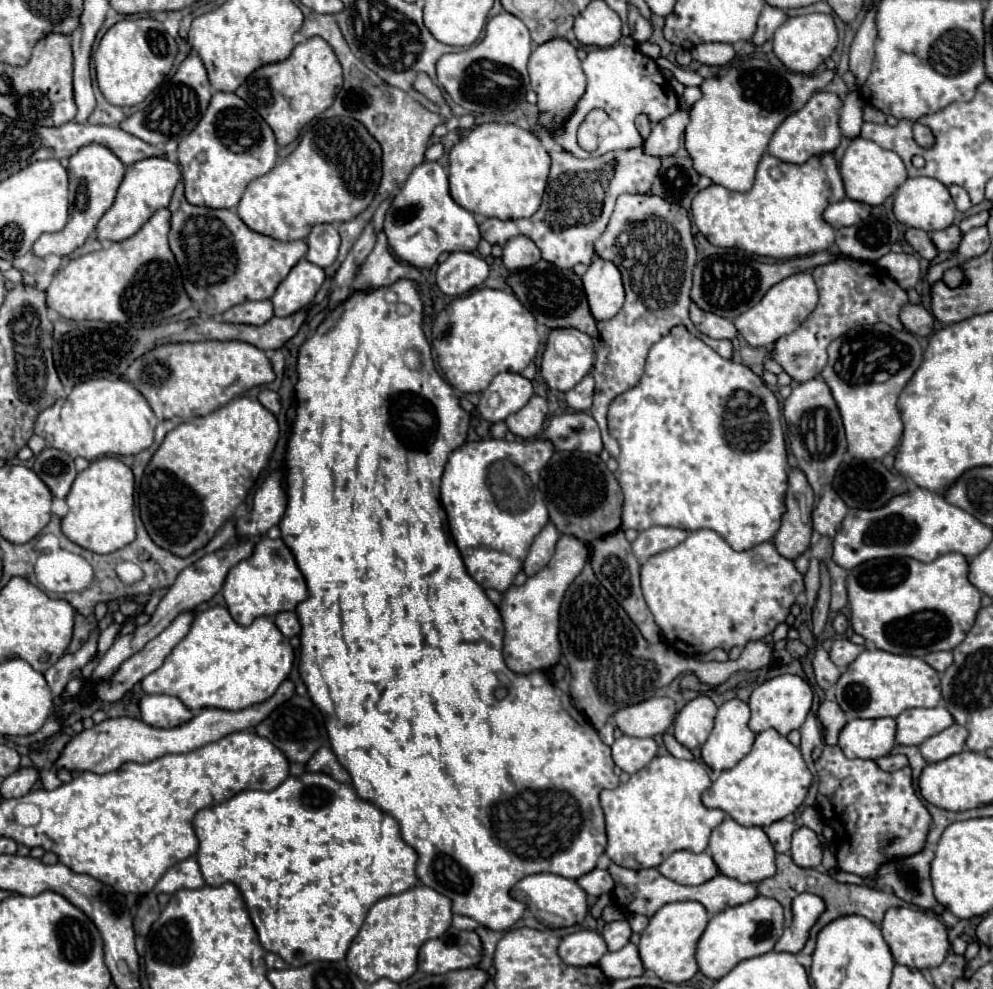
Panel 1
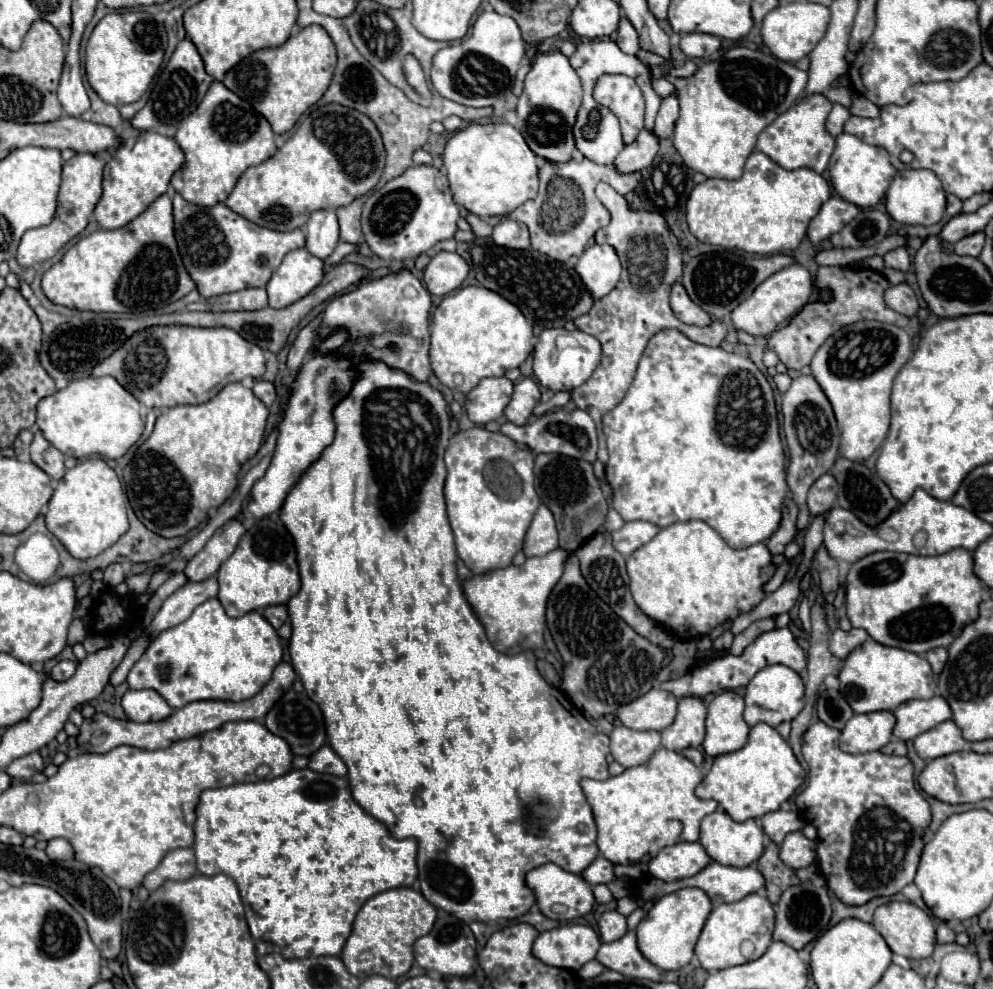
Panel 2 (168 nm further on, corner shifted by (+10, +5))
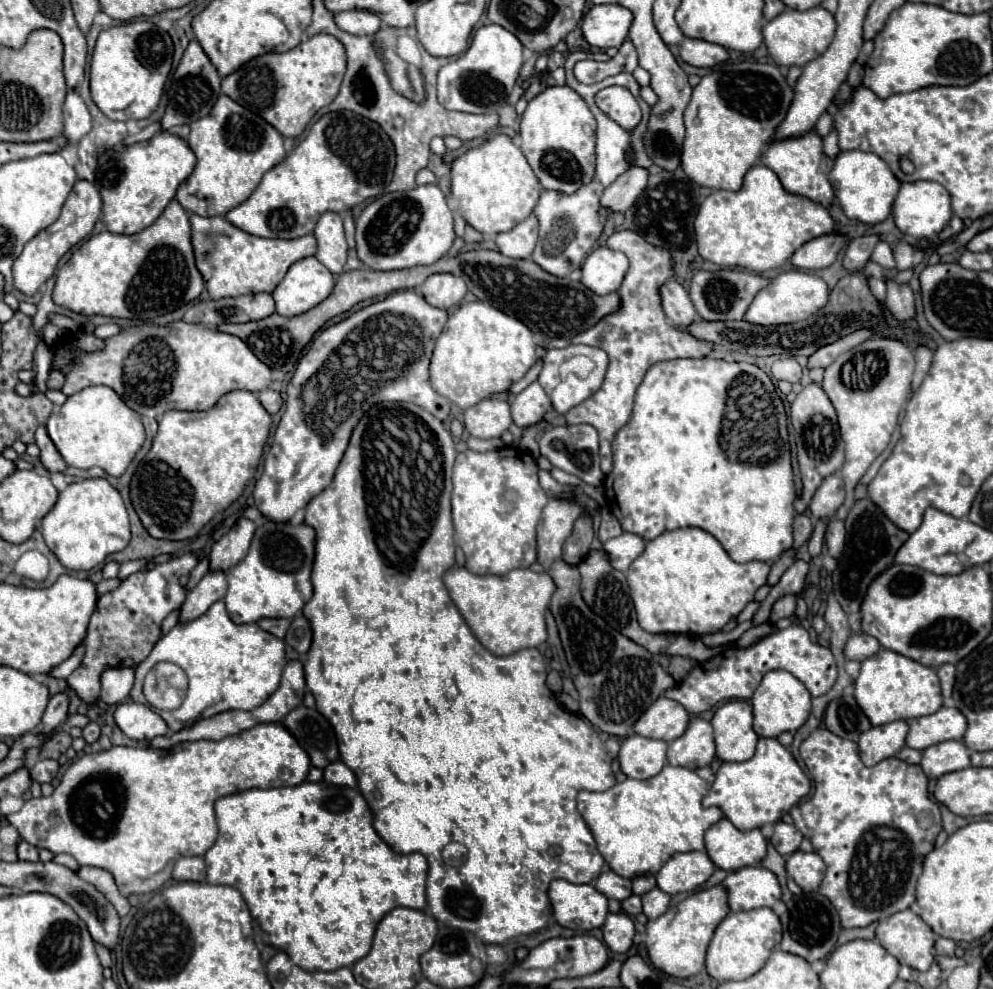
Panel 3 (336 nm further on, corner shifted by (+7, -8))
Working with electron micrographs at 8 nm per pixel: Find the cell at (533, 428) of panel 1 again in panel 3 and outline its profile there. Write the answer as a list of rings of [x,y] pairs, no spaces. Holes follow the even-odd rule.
[[[535,381],[527,389],[523,389],[519,395],[509,399],[511,403],[511,417],[513,423],[521,429],[527,429],[543,419],[545,411],[551,407],[549,397],[541,389],[541,385]]]

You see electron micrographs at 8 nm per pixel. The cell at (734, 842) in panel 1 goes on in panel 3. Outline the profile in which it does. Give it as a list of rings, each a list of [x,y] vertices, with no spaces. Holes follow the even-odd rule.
[[[729,819],[717,821],[705,833],[705,849],[709,859],[725,871],[737,871],[757,865],[767,855],[767,841],[759,829],[741,833]]]

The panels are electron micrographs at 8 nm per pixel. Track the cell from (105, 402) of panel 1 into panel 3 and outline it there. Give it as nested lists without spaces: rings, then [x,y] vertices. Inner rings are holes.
[[[105,385],[89,387],[71,395],[59,413],[51,413],[45,427],[69,467],[101,467],[113,477],[121,477],[125,473],[145,441],[141,417],[129,409],[111,387]]]

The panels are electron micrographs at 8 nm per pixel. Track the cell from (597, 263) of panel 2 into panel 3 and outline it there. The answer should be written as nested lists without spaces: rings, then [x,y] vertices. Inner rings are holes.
[[[597,247],[583,263],[581,283],[597,295],[615,293],[627,273],[629,261],[621,251],[609,247]]]

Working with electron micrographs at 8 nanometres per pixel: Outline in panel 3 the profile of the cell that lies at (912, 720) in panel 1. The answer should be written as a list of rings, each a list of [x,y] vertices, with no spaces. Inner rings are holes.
[[[941,707],[933,715],[925,715],[909,721],[909,733],[905,745],[923,751],[929,745],[937,745],[947,739],[961,739],[965,735],[965,729],[967,729],[967,721],[959,709]]]

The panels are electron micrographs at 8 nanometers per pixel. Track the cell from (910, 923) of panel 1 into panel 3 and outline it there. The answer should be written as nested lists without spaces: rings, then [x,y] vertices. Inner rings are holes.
[[[909,909],[891,915],[877,927],[877,941],[901,963],[917,971],[929,969],[935,957],[935,933]]]

